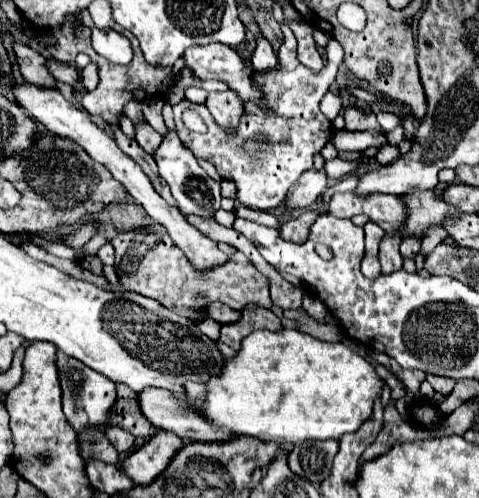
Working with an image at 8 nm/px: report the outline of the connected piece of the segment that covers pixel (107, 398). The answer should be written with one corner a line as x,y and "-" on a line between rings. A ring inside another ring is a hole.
57,351
57,369
63,389
63,411
67,415
67,421
75,431
85,429
87,425
95,425
105,429
109,425
109,409
115,401
115,383
109,383
101,373
89,371
83,363
77,363
77,359
69,359
69,355
61,355

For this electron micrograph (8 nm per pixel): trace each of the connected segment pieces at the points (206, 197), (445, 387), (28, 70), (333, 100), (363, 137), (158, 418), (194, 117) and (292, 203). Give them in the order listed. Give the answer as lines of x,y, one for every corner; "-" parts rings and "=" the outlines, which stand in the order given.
167,131
161,139
161,145
157,151
153,151
153,159
159,167
159,175
167,181
173,197
177,199
177,207
187,215
195,213
201,217
213,217
213,213
221,207
221,189
219,183
213,181
197,163
195,155
183,145
183,141
177,137
175,131
=
427,375
427,381
433,385
435,391
443,393
443,395
449,395
455,387
455,381
449,379
449,377
439,377
439,375
=
15,43
15,55
17,55
19,67
21,67
21,75
29,83
33,83
37,87
55,89
55,77
47,69
47,59
39,51
31,49
29,45
=
327,93
320,103
320,109
322,113
325,113
331,121
339,115
339,111
341,111
341,99
339,99
339,95
335,95
335,93
=
334,131
331,142
338,151
363,151
369,147
387,144
383,131
=
147,387
137,395
141,413
159,429
179,435
183,441
225,441
231,431
213,427
205,417
187,409
171,391
=
188,108
185,110
182,120
185,127
191,129
191,131
197,131
197,133
205,133
207,131
203,119
194,109
=
311,167
297,179
297,183
289,189
287,193
287,207
283,213
291,213
295,209
305,209
311,207
319,201
327,187
327,173
325,169
315,169

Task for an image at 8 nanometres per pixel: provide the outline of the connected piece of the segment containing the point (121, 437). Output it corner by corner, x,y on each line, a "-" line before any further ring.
107,427
105,435
107,435
107,439
111,441
111,445
117,451
129,451
131,445
133,445
133,441
135,441
135,437
131,437
129,431
125,431
121,427

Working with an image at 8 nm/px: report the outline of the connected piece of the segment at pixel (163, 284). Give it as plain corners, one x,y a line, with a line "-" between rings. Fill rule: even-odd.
133,229
127,233
119,233
117,237
111,239
111,245
115,247
115,271
121,279
121,285
129,291
161,301
167,309
183,317
195,317
195,319
203,317
197,309
203,309
213,301
221,301
237,311
245,309
249,303
267,309
271,309
273,305
269,297
267,277
263,277
253,267
253,263
239,251
231,255
225,265
199,273
191,267
191,263
187,263
185,253
173,243
173,239
165,229
157,231

